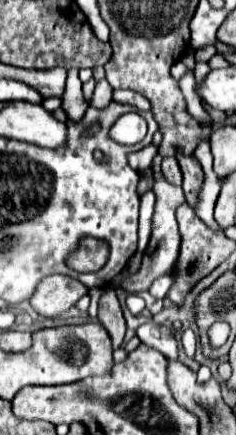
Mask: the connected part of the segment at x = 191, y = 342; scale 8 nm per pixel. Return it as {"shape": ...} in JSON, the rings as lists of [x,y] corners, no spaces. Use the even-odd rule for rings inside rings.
{"shape":[[[186,329],[182,334],[181,342],[186,355],[193,358],[198,343],[198,338],[195,332],[191,329]]]}

